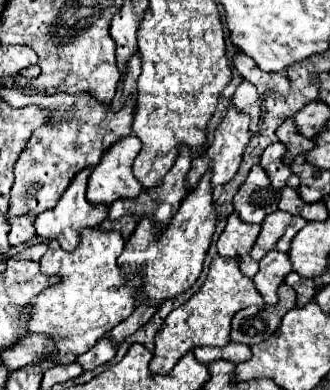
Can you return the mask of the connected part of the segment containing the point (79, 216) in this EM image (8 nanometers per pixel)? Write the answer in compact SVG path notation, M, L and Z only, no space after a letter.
M91 168L81 170L73 182L69 184L69 188L63 192L61 200L57 202L57 206L53 210L47 210L43 214L37 216L37 236L45 238L45 240L57 240L59 246L67 252L73 252L79 242L81 242L81 230L83 228L99 228L99 224L107 218L109 208L107 206L91 206L91 202L87 202L85 198L85 190L87 190L87 180L89 180Z

